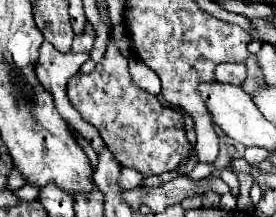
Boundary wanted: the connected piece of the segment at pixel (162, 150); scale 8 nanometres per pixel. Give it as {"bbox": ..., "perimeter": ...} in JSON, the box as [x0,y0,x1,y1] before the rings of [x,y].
{"bbox":[68,37,192,177],"perimeter":[[[112,37],[104,59],[96,63],[94,71],[90,75],[78,73],[68,81],[68,99],[82,119],[98,129],[118,163],[136,169],[142,177],[174,171],[190,155],[192,145],[186,139],[182,113],[162,105],[158,97],[134,85],[128,71],[128,59],[120,53]]]}

